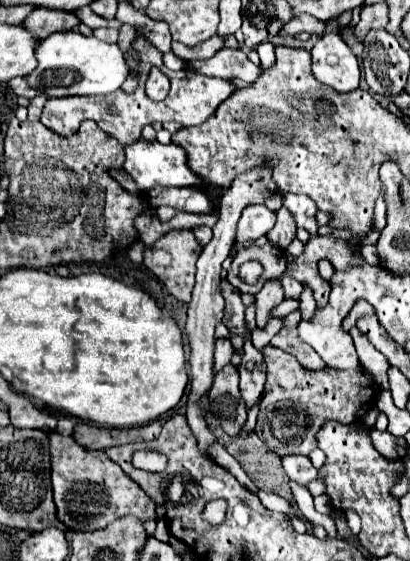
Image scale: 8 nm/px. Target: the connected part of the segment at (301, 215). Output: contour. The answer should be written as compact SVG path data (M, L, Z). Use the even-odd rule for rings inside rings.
M286 193L282 205L292 213L298 227L306 229L310 235L316 235L316 203L310 197Z

